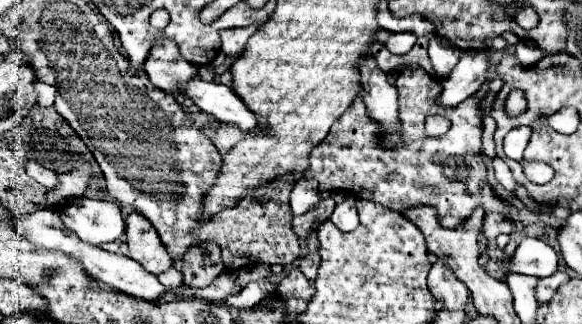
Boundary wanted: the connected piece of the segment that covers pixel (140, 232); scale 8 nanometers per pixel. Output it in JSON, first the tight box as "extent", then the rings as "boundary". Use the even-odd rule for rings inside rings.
{"extent":[125,213,173,275],"boundary":[[[131,213],[127,217],[125,235],[127,235],[129,257],[135,259],[149,273],[159,275],[173,265],[173,259],[169,251],[163,247],[159,233],[153,229],[151,223],[147,223],[143,215]]]}

